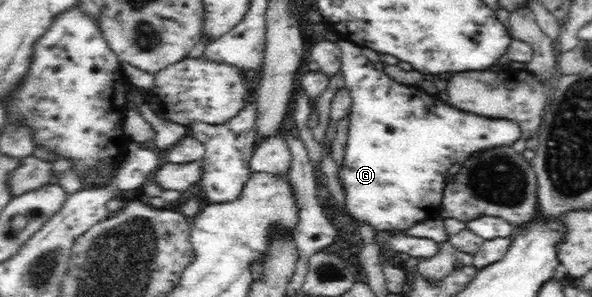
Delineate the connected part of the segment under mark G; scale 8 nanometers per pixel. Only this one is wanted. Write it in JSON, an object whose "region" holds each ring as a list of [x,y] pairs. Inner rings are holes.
{"region":[[[338,40],[342,50],[340,70],[352,98],[349,112],[347,143],[339,173],[335,176],[345,196],[347,214],[372,226],[375,230],[405,230],[415,222],[439,215],[445,176],[453,164],[463,165],[473,154],[497,146],[512,146],[520,139],[520,126],[507,119],[494,119],[465,112],[449,104],[443,96],[426,93],[419,86],[405,85],[389,77],[388,71],[375,69],[363,53],[362,47],[347,40]]]}

